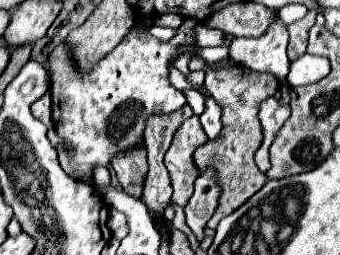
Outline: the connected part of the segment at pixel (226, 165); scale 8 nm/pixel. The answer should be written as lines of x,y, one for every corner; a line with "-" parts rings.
194,54
190,58
190,68
202,70
206,74
204,86
210,90
214,100
222,106
222,136
220,140
208,140
204,146
200,146
194,152
194,160
198,170
202,172
206,166
214,166
218,180
222,184
222,196
220,196
220,206
214,212
214,216
208,222
208,228
216,228
218,222
238,210
250,196
254,196
264,184
266,184
266,174
260,174
260,170
254,164
254,152
262,144
262,132
260,132
260,120
256,120
256,112
262,100
270,98
278,90
278,80
272,74
262,74
254,72
250,68
232,64
232,66
222,66
222,68
210,68
208,62

